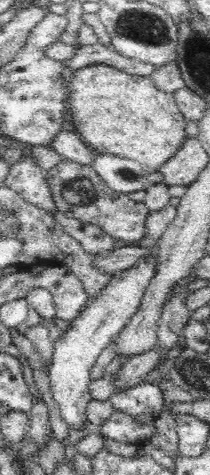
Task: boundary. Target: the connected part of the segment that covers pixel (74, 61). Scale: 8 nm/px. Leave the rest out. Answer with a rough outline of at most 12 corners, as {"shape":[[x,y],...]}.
{"shape":[[98,42],[79,47],[63,65],[75,71],[107,65],[150,77],[153,65],[116,53]]}

